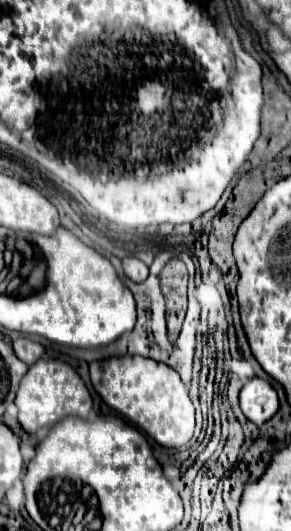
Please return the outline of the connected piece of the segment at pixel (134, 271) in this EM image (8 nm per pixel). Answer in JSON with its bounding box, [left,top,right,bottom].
[123,256,149,282]

